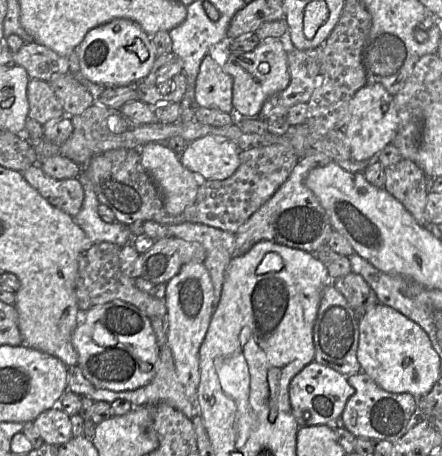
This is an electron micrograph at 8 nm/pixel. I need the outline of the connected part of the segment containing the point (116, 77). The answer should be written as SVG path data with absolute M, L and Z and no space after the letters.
M117 18L89 30L75 48L75 53L80 75L103 87L123 87L141 82L149 75L157 58L151 36L139 24L125 18Z

